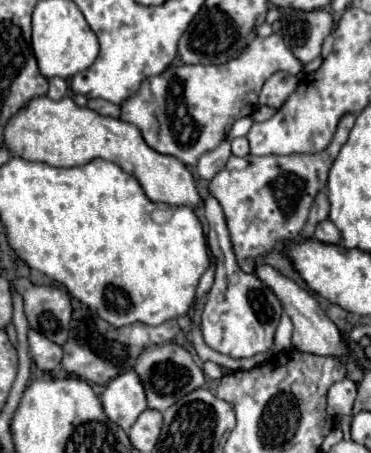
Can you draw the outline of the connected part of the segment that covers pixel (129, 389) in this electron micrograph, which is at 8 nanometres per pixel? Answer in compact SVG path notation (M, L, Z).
M133 370L123 372L121 376L113 378L107 384L105 392L101 394L101 402L109 420L119 424L125 432L129 432L137 416L143 410L147 410L145 390L141 386L139 376Z

